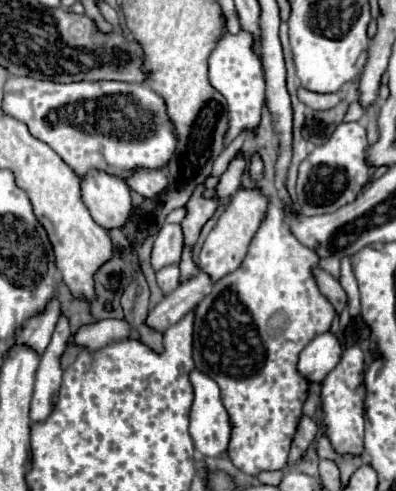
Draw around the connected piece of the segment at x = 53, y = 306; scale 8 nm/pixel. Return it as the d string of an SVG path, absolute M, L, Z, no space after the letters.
M52 299L42 313L38 313L30 321L26 321L22 335L16 337L16 343L26 345L32 351L36 351L38 355L42 355L50 343L50 335L54 331L58 315L60 315L60 305L56 299Z

